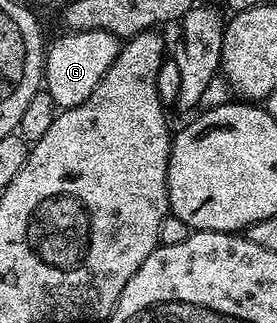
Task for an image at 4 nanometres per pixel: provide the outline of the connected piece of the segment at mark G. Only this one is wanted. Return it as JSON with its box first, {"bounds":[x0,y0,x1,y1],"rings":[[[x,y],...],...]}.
{"bounds":[43,30,121,108],"rings":[[[95,30],[94,32],[64,32],[56,43],[49,45],[44,59],[43,85],[46,87],[57,107],[67,108],[82,104],[94,88],[98,88],[98,80],[106,76],[110,64],[118,56],[121,43],[110,32]]]}

